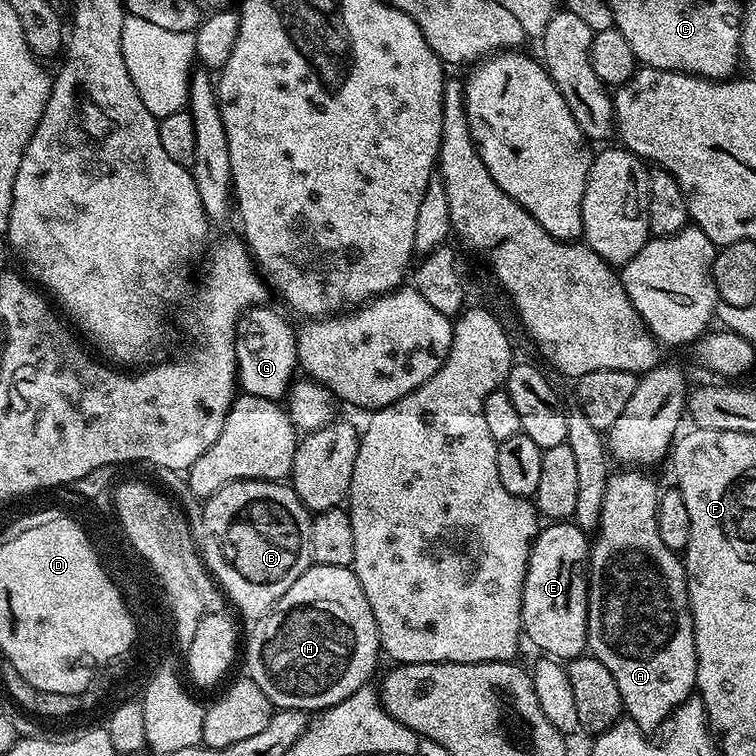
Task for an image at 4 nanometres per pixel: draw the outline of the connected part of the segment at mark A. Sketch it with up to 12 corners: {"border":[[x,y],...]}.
{"border":[[613,471],[588,558],[587,651],[627,719],[696,687],[661,489]]}

